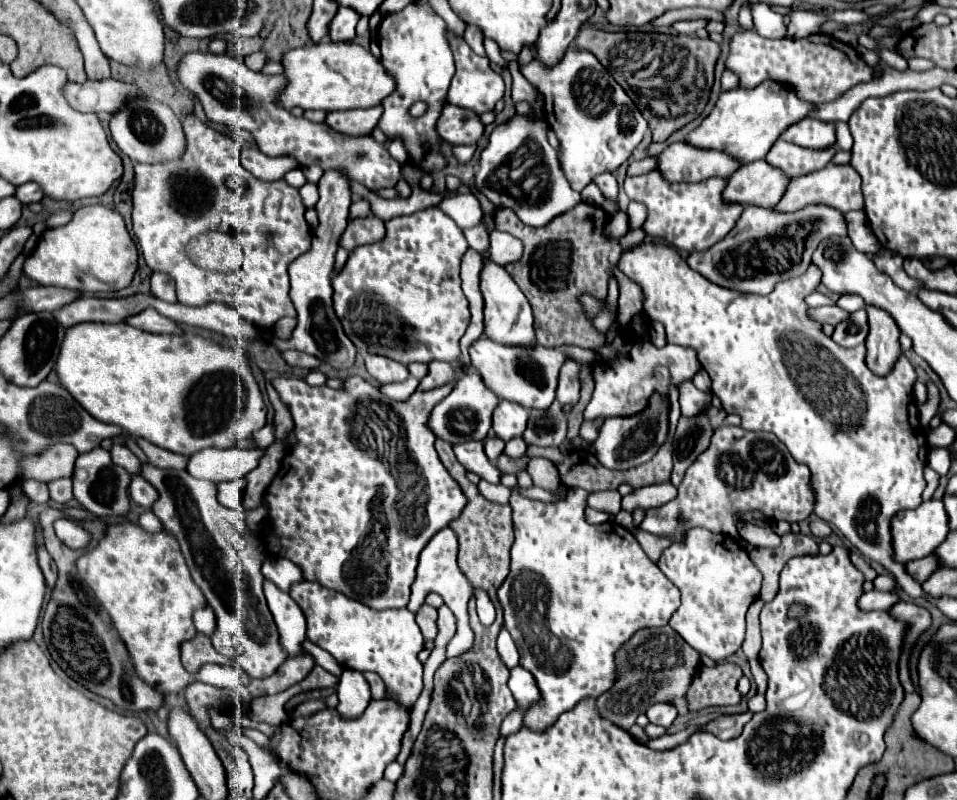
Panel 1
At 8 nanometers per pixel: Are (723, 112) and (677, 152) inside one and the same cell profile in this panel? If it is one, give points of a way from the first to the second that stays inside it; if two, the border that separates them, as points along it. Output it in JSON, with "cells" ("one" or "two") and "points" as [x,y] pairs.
{"cells":"two","points":[[684,142],[688,142],[688,145],[696,146],[696,149],[719,150],[719,152],[727,153],[731,155],[733,158],[738,159],[739,166]]}

